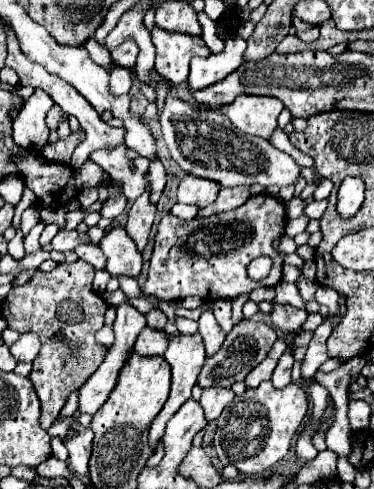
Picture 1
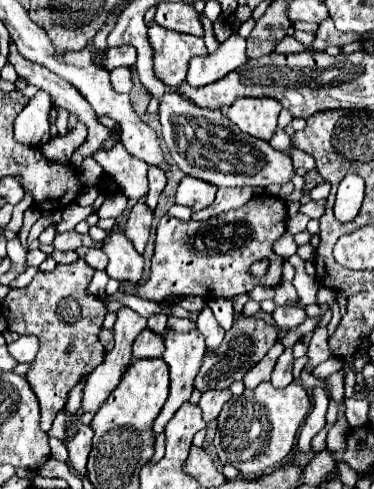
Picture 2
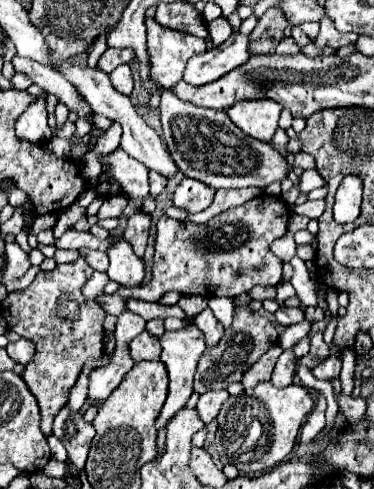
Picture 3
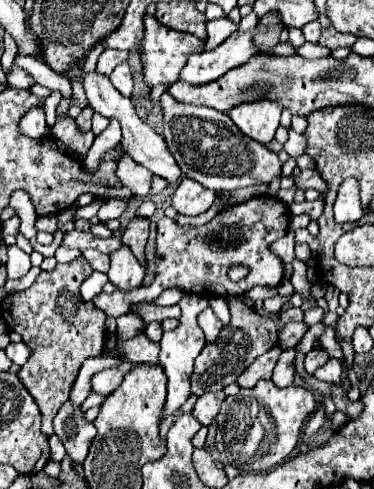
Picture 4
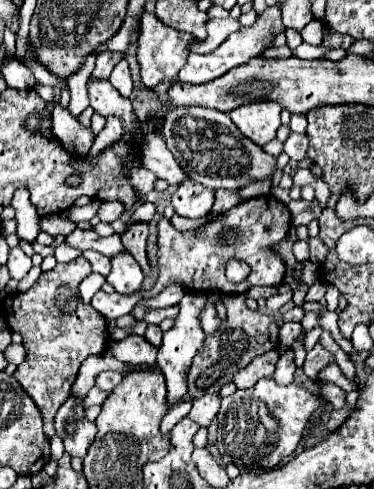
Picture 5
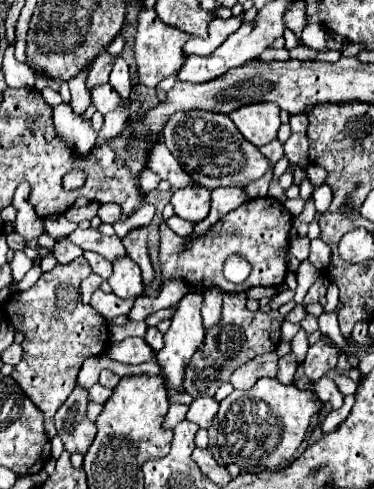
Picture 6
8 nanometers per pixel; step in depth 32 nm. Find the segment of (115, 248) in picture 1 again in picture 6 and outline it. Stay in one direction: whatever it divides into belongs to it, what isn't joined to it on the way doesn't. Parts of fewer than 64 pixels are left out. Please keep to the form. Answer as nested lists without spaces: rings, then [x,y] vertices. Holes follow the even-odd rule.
[[[122,256],[114,262],[114,272],[108,278],[108,284],[120,298],[134,298],[144,292],[140,268],[134,260],[130,260],[130,256]]]

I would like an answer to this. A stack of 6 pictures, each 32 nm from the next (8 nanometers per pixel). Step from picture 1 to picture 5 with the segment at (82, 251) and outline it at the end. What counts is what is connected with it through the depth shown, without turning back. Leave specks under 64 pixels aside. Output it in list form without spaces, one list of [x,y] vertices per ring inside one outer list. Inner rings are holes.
[[[86,250],[84,252],[84,258],[92,264],[92,270],[94,272],[108,276],[108,272],[110,272],[110,260],[108,258],[104,258],[104,256],[100,256],[98,252],[92,252],[92,250]]]

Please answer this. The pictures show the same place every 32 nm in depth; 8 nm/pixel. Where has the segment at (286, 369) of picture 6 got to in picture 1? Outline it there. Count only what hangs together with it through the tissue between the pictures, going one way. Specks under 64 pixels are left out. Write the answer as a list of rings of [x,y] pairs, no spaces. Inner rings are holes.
[[[286,350],[284,356],[280,358],[274,374],[272,374],[272,384],[276,388],[286,388],[290,384],[290,372],[292,372],[292,364],[294,364],[294,358],[292,358],[292,352]]]

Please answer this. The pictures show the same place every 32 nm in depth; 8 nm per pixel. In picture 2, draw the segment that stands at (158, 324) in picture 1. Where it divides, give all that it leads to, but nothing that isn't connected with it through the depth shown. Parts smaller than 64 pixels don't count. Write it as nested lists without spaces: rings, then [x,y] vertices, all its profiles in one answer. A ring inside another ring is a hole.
[[[152,314],[152,316],[148,318],[148,328],[150,328],[152,332],[164,334],[166,322],[168,322],[168,316],[166,316],[166,314]]]

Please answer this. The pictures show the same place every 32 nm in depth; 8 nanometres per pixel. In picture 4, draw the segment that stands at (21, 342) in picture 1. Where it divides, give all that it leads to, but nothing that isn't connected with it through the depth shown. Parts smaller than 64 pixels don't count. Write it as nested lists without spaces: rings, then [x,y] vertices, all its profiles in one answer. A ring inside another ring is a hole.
[[[10,342],[10,344],[6,346],[6,356],[8,356],[14,364],[22,366],[22,364],[28,362],[30,348],[28,348],[24,342]]]

